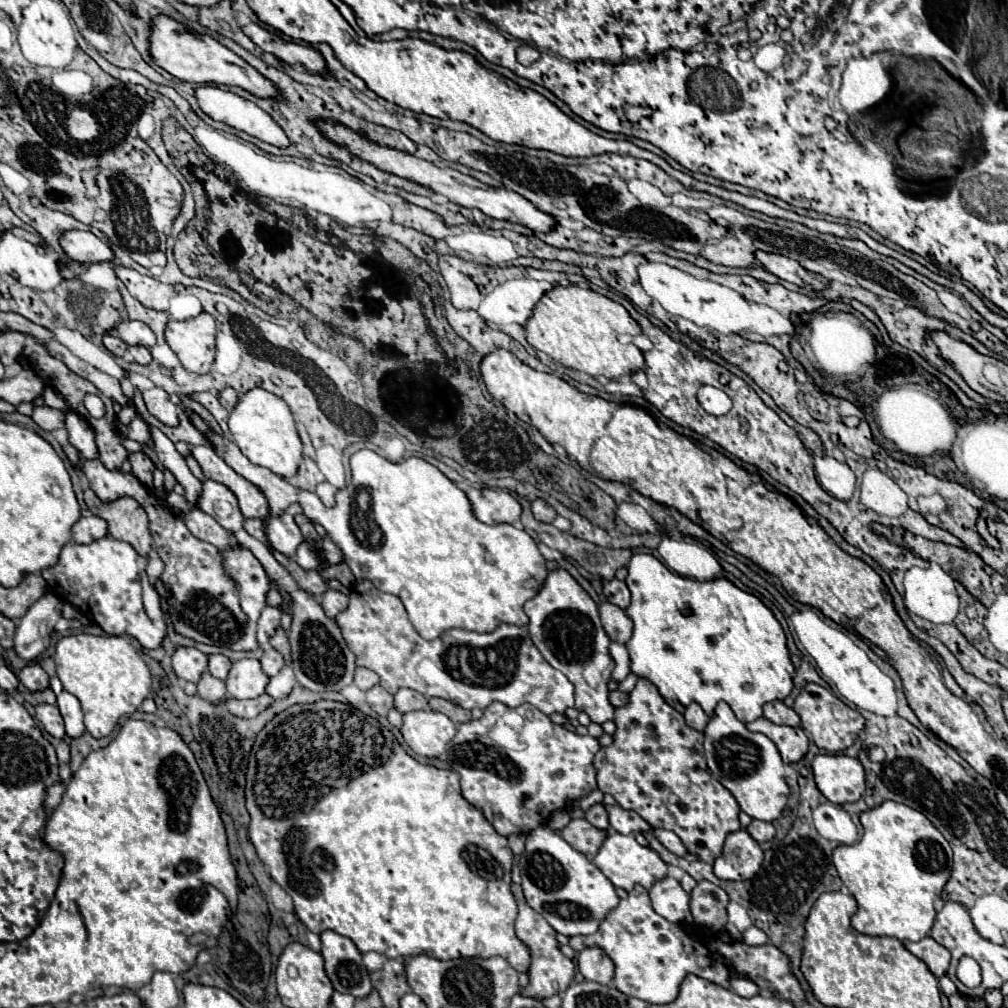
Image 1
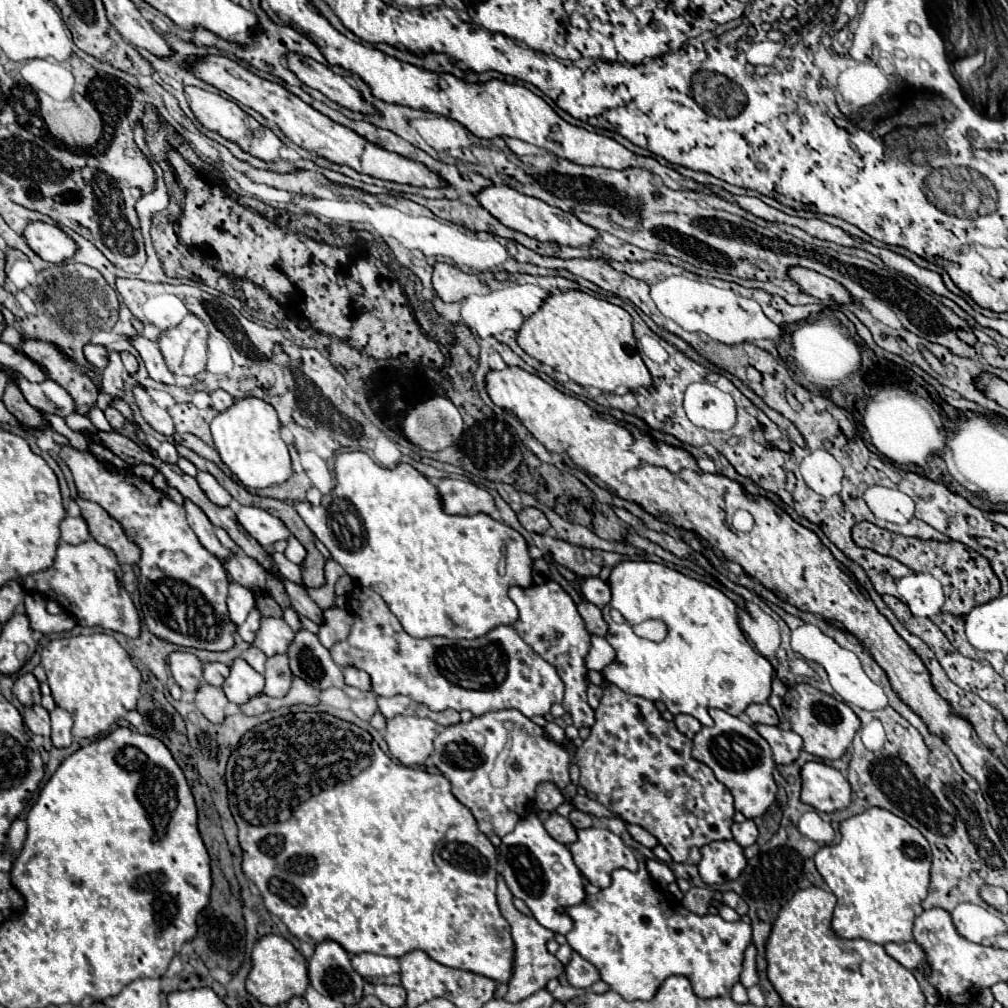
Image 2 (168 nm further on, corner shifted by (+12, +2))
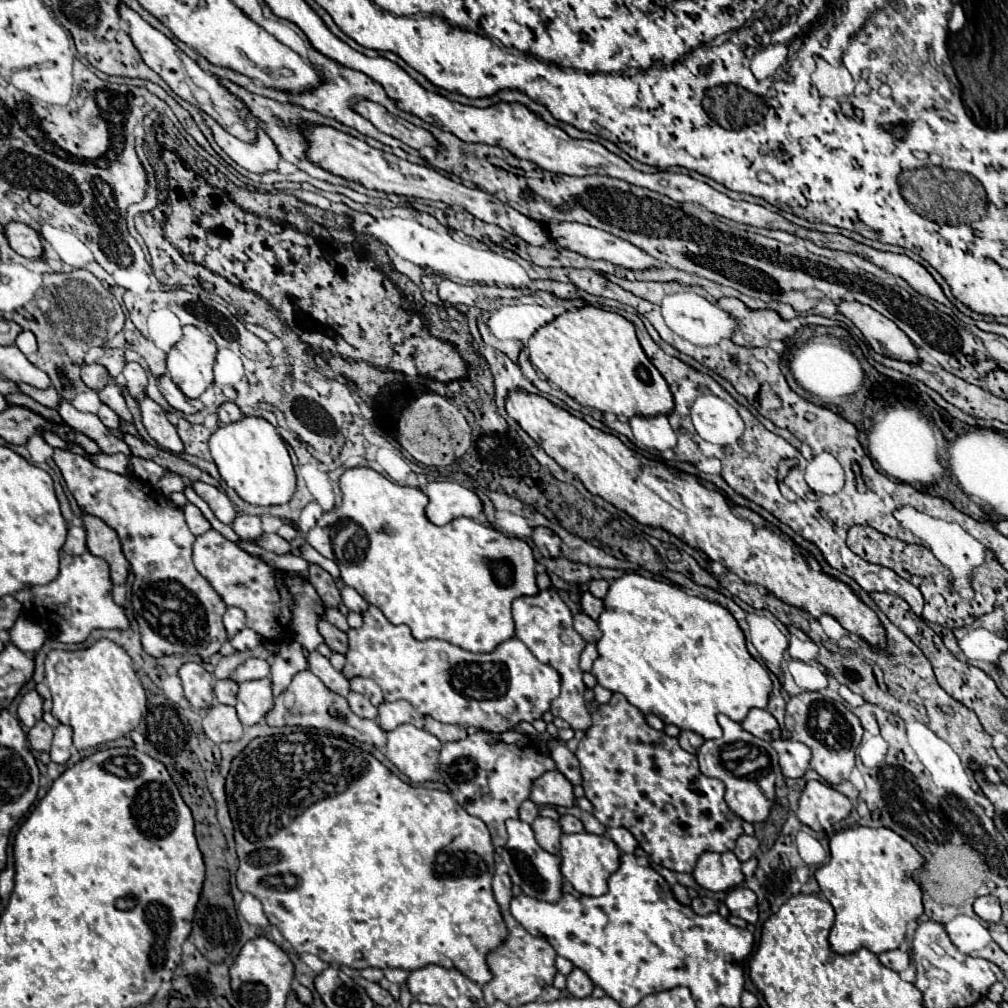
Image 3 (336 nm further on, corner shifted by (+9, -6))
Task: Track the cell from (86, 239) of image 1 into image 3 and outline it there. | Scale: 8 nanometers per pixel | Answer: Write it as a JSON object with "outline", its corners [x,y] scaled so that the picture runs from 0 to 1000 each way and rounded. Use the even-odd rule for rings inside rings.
{"outline":[[[8,221],[6,229],[8,229],[8,241],[16,251],[28,257],[42,257],[44,243],[36,227],[24,221]]]}

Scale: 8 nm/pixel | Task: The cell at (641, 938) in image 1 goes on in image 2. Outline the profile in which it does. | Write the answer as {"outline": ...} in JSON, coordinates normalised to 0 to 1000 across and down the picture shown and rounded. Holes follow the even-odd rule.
{"outline":[[[634,852],[632,864],[610,862],[606,866],[606,878],[592,888],[582,888],[578,896],[563,900],[563,908],[568,912],[568,922],[563,926],[563,936],[578,951],[588,955],[596,971],[622,993],[648,991],[652,979],[666,967],[678,967],[686,973],[691,989],[715,989],[725,983],[733,973],[739,941],[745,936],[745,918],[739,914],[723,916],[713,908],[689,908],[682,904],[674,892],[650,878],[640,854]]]}

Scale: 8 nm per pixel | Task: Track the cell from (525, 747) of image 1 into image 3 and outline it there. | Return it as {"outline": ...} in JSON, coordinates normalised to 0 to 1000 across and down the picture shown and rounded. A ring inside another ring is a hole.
{"outline":[[[472,725],[456,735],[438,739],[435,769],[450,789],[450,793],[470,811],[476,811],[492,840],[502,836],[502,813],[514,813],[514,801],[526,791],[528,779],[544,765],[552,765],[552,757],[546,749],[538,747],[530,735],[514,725],[484,727]]]}

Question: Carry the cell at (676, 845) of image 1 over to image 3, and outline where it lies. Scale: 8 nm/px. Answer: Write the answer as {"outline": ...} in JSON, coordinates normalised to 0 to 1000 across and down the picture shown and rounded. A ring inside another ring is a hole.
{"outline":[[[619,820],[603,822],[603,830],[607,830],[607,834],[615,840],[617,846],[629,846],[635,840],[633,832],[623,822],[619,822]]]}

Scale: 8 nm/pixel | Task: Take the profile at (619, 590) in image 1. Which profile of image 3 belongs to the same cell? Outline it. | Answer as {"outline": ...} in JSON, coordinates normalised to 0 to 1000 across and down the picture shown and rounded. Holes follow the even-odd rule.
{"outline":[[[579,586],[579,588],[577,588],[575,600],[577,600],[577,606],[579,606],[581,610],[585,610],[587,614],[593,614],[595,608],[599,606],[599,596],[597,596],[595,592],[589,592],[585,586]]]}

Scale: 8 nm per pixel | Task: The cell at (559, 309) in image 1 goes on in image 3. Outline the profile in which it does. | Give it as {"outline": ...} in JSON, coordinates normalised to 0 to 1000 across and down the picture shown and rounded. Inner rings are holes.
{"outline":[[[579,303],[573,307],[560,309],[550,318],[538,322],[524,336],[524,348],[526,348],[526,360],[534,368],[538,368],[544,374],[544,378],[552,380],[575,402],[583,402],[593,408],[601,408],[607,412],[619,412],[619,414],[653,412],[653,410],[663,412],[669,404],[661,378],[651,368],[651,364],[645,360],[645,356],[641,356],[641,352],[631,336],[629,322],[609,309],[599,309],[589,303]]]}

